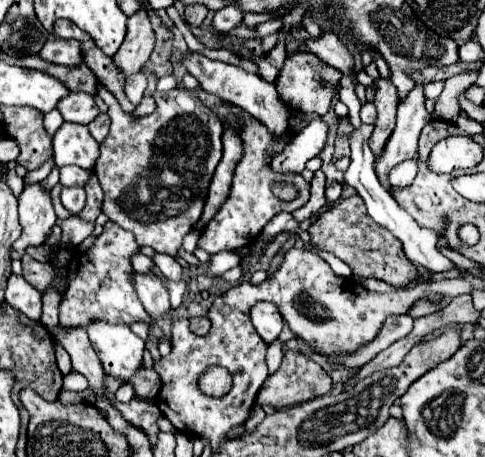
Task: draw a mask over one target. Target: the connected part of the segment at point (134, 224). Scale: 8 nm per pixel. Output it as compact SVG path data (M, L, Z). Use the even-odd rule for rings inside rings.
M98 83L96 95L108 105L108 115L112 119L110 135L100 145L100 157L94 165L94 171L104 189L102 213L126 231L132 231L140 247L148 245L158 253L178 257L182 239L194 229L194 223L198 223L198 219L202 217L210 177L214 175L222 157L222 121L194 93L186 89L174 89L170 93L156 91L156 111L140 119L124 113L116 97L102 83Z

